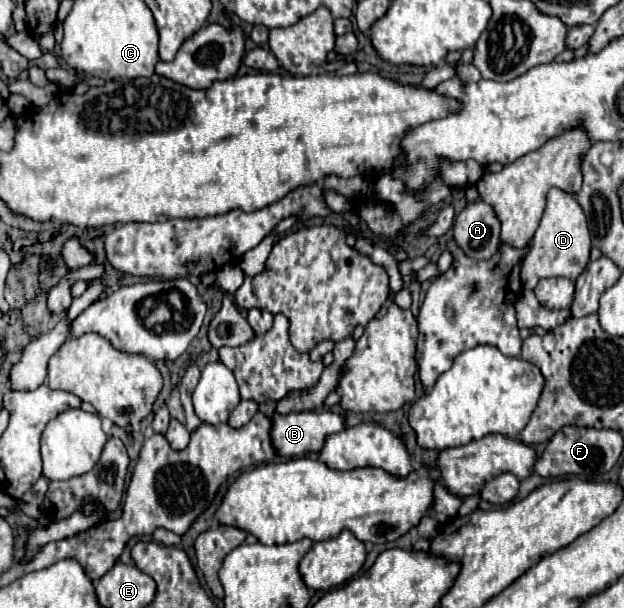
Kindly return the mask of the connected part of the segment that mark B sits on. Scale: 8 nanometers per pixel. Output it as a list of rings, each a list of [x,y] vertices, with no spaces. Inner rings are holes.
[[[305,410],[275,414],[271,440],[275,450],[285,458],[319,452],[329,434],[345,428],[345,418],[331,410]]]

